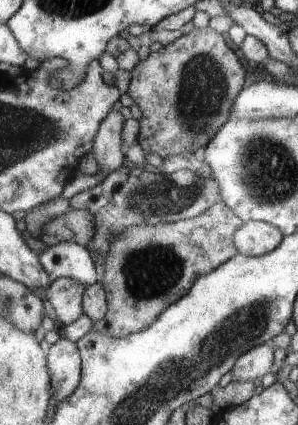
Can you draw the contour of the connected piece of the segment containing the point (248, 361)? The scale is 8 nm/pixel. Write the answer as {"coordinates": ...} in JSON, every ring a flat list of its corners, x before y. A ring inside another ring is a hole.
{"coordinates":[[271,343,263,344,239,357,231,373,240,382,258,382,271,373,273,361,274,347]]}

